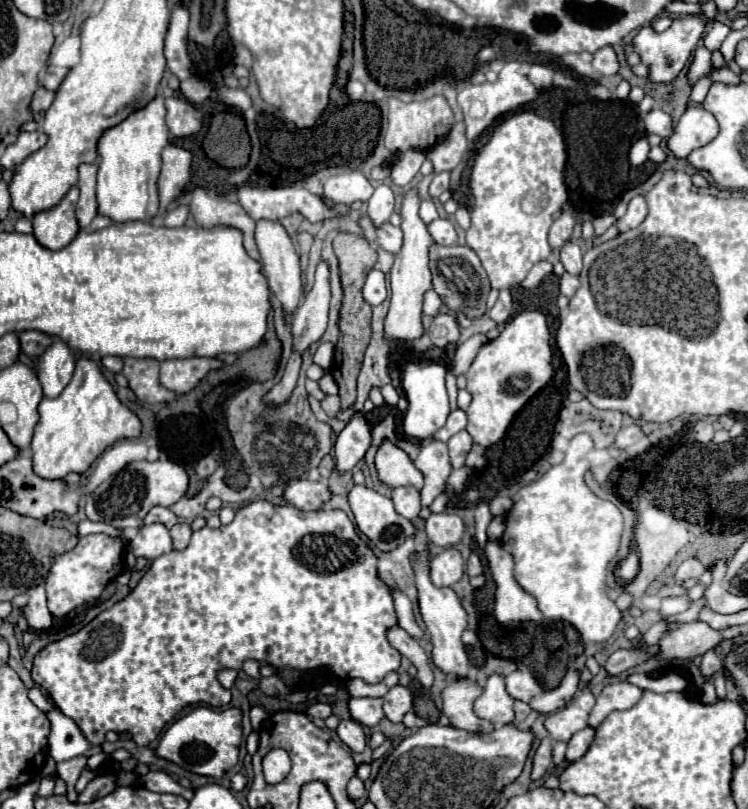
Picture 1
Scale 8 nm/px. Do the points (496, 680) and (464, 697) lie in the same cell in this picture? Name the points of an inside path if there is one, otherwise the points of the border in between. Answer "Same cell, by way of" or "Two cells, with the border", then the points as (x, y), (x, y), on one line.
Two cells, with the border (482, 688), (481, 696), (475, 701), (474, 712), (481, 719), (486, 719), (493, 723), (493, 725), (496, 725), (496, 728)

